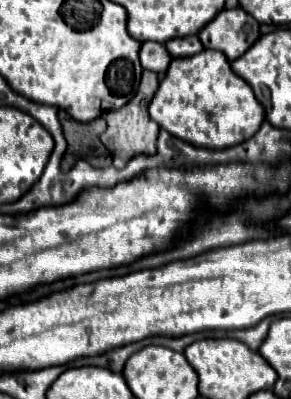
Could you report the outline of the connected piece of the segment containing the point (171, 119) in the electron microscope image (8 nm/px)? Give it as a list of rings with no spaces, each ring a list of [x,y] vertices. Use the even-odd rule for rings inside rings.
[[[204,49],[194,57],[172,59],[154,99],[150,117],[170,135],[184,139],[194,147],[226,149],[250,139],[264,121],[264,109],[252,93],[252,87],[240,79],[222,51]]]

